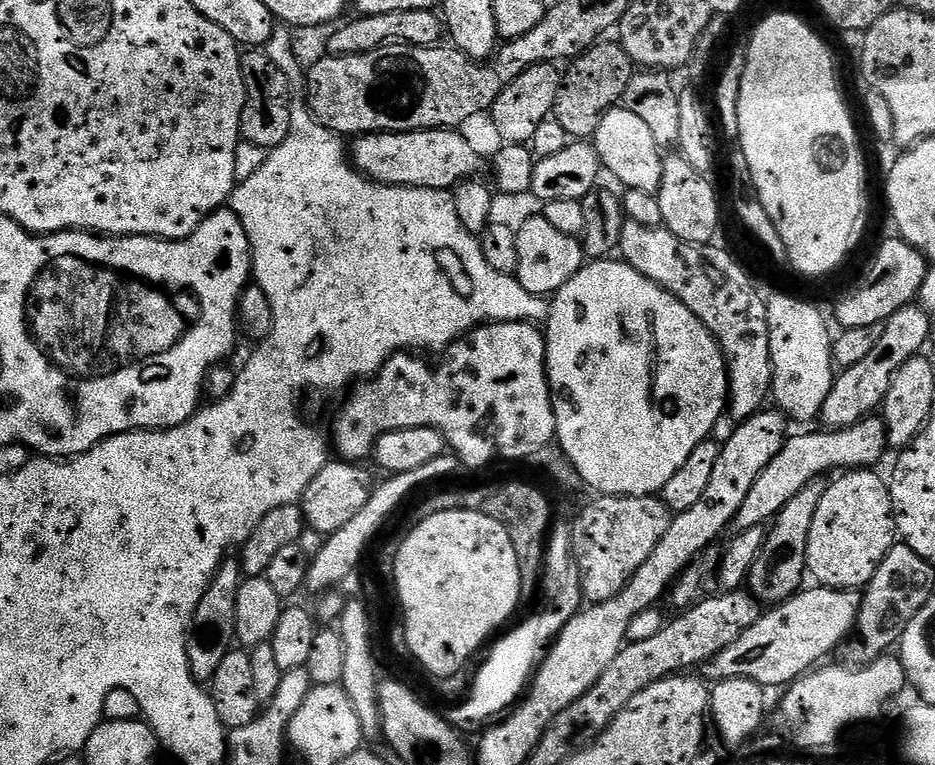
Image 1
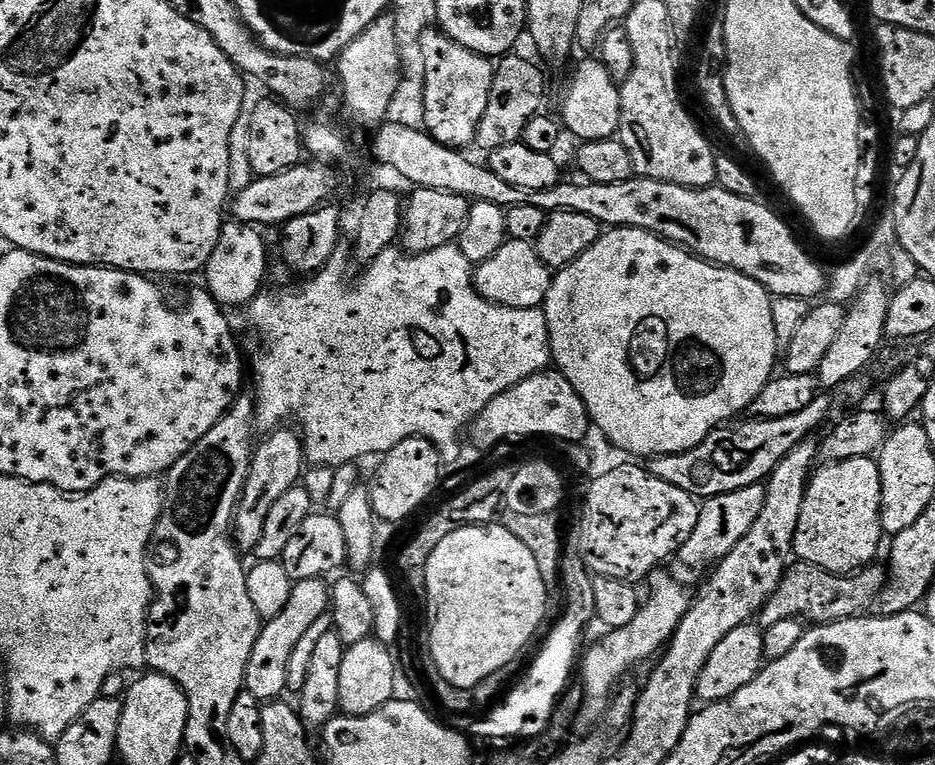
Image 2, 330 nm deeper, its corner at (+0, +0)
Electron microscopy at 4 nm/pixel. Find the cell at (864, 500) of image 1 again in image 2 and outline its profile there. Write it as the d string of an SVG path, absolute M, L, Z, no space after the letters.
M859 456L842 462L824 464L820 469L811 473L808 487L804 489L802 514L798 518L796 531L795 555L803 563L813 564L824 568L828 572L852 574L857 570L871 565L880 548L880 495L882 482L880 481L880 465L871 456Z

